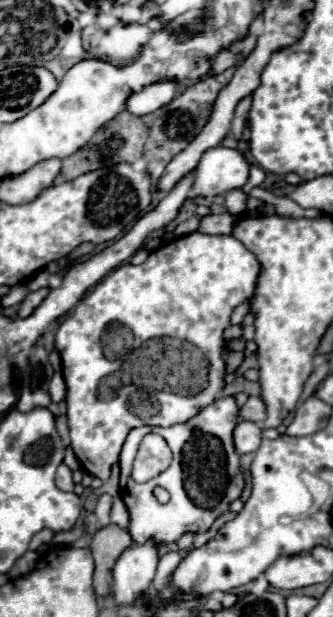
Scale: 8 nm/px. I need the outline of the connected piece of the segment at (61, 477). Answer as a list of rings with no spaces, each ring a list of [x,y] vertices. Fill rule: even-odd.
[[[60,464],[58,466],[58,472],[56,472],[56,486],[64,492],[72,492],[74,490],[74,482],[72,482],[72,472],[66,464]]]

